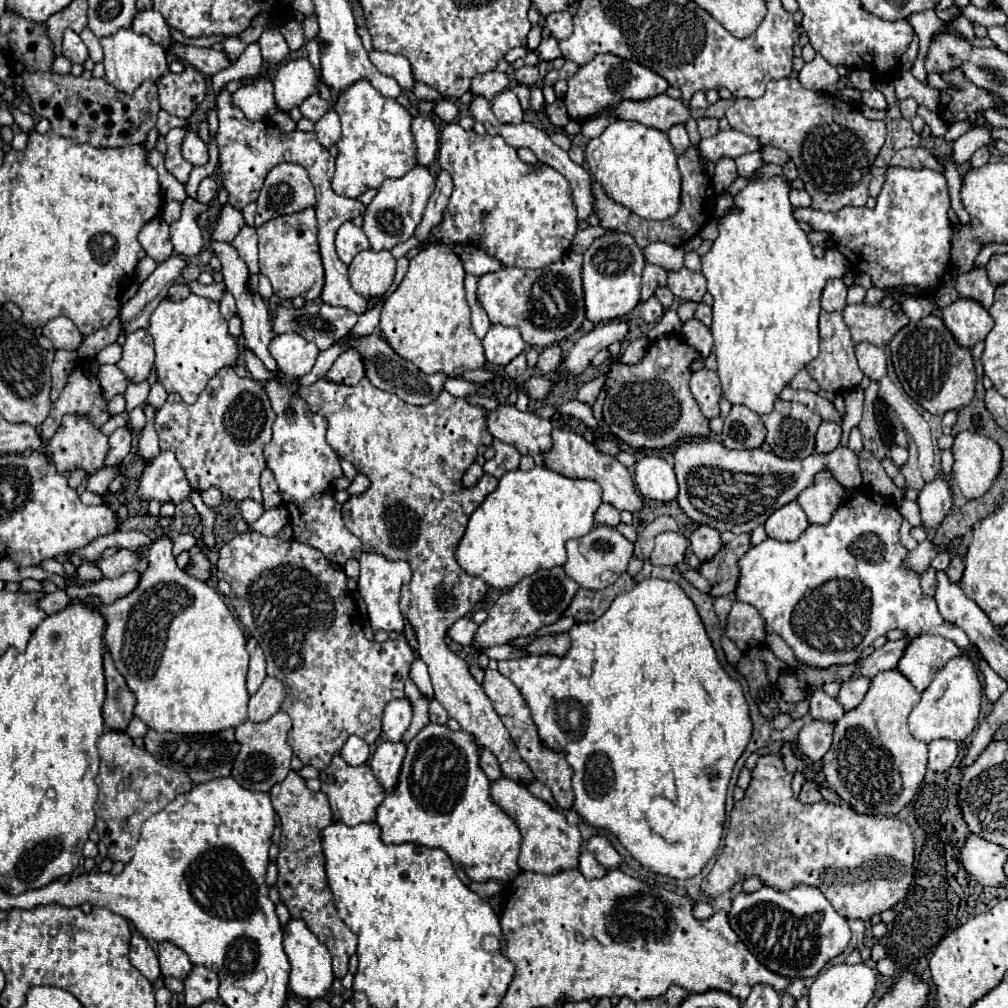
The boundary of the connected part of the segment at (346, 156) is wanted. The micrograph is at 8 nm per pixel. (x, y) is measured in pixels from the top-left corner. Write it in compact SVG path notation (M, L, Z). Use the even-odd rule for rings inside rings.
M369 80L351 84L339 96L335 110L341 116L343 134L337 142L337 170L331 186L339 196L359 198L365 190L379 188L387 178L401 178L417 166L417 148L411 134L413 116L393 98L381 96Z

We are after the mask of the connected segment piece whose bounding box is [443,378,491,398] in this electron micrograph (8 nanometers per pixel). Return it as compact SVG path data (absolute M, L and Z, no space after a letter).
M449 378L445 384L443 384L443 390L447 390L449 394L453 396L459 396L459 398L465 398L469 392L477 392L477 394L485 394L485 396L491 396L491 392L487 388L479 388L475 386L473 382L467 382L463 378Z

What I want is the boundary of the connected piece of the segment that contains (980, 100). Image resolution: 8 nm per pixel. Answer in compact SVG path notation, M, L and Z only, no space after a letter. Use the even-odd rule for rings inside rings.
M953 68L951 72L941 72L941 78L949 84L949 88L939 90L941 120L947 126L963 120L969 120L973 126L983 126L987 122L983 112L989 108L997 108L993 96L967 80L959 68Z

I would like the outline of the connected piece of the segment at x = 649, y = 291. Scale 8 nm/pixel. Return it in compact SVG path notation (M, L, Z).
M647 264L643 270L643 290L641 290L641 302L653 296L653 292L659 286L667 286L667 272L661 266Z

